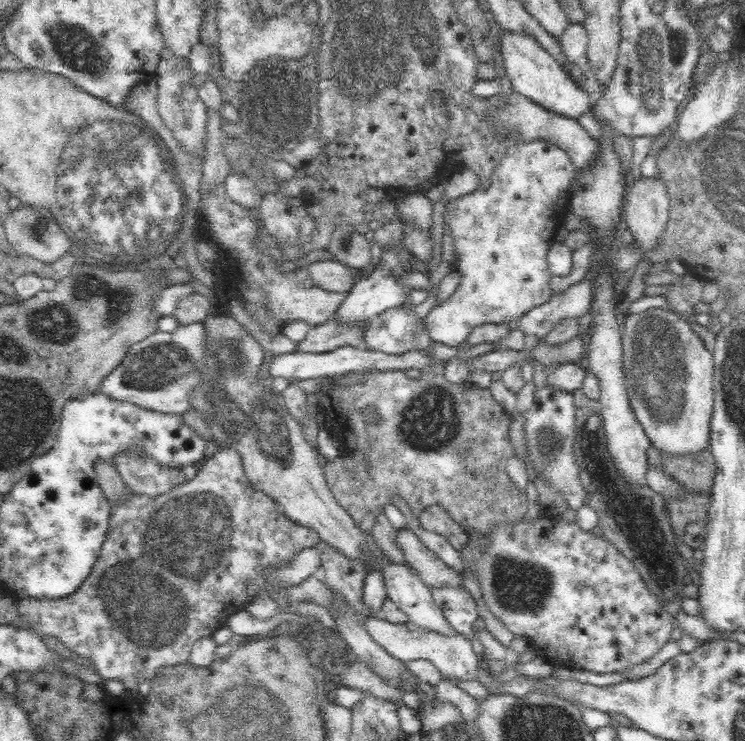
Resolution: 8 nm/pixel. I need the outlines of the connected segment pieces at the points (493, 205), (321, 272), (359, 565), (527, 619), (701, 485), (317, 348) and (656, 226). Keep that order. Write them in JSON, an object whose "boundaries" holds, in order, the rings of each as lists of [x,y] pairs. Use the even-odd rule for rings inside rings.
{"boundaries":[[[[548,140],[511,145],[507,156],[492,174],[492,184],[485,191],[476,190],[446,204],[445,223],[449,224],[453,237],[456,270],[461,273],[461,282],[445,303],[435,305],[426,315],[424,323],[432,341],[458,347],[476,326],[512,324],[525,312],[550,301],[554,293],[550,288],[552,274],[547,255],[554,243],[556,229],[566,218],[570,206],[570,184],[576,170],[569,154]]],[[[324,260],[324,261],[316,261],[307,266],[308,272],[314,281],[314,284],[318,286],[318,288],[322,288],[326,291],[337,291],[340,288],[347,291],[349,288],[353,286],[354,280],[351,278],[350,270],[348,269],[348,265],[338,260]]],[[[321,541],[321,577],[323,581],[333,590],[340,593],[344,599],[360,611],[363,616],[376,617],[371,614],[365,606],[363,598],[363,584],[368,577],[368,568],[360,559],[350,559]]],[[[541,513],[536,520],[529,518],[528,514],[524,516],[518,516],[518,520],[514,520],[512,523],[498,523],[495,527],[491,522],[488,527],[491,527],[490,532],[482,532],[480,535],[484,535],[487,540],[487,549],[482,553],[478,548],[478,545],[470,545],[466,543],[461,550],[461,561],[463,562],[464,571],[471,568],[473,574],[475,574],[478,584],[480,584],[480,590],[482,598],[488,607],[488,610],[494,614],[494,617],[498,618],[500,622],[504,623],[506,629],[510,630],[510,633],[514,637],[522,636],[526,637],[533,648],[538,648],[540,652],[548,650],[550,648],[550,656],[554,656],[556,652],[558,654],[558,662],[567,665],[572,665],[575,668],[591,671],[594,673],[624,673],[628,668],[640,664],[640,662],[649,661],[652,656],[656,656],[664,644],[667,644],[672,638],[672,631],[674,630],[673,616],[658,597],[654,595],[654,592],[650,591],[646,581],[641,577],[641,572],[634,566],[632,560],[630,560],[622,551],[618,550],[618,547],[614,543],[610,542],[606,537],[603,537],[599,530],[590,530],[584,532],[578,524],[572,524],[572,522],[566,522],[566,520],[546,520],[546,515]],[[560,656],[566,656],[566,660],[562,662]]],[[[651,446],[647,450],[647,461],[651,466],[659,466],[671,478],[682,481],[688,489],[710,493],[713,487],[715,460],[710,449],[672,455]]],[[[330,319],[324,324],[310,327],[305,338],[298,342],[296,350],[305,353],[323,353],[342,346],[359,347],[363,343],[366,326],[366,321],[348,323]]],[[[642,177],[628,191],[624,225],[643,251],[660,242],[669,222],[670,202],[662,180]]]]}

